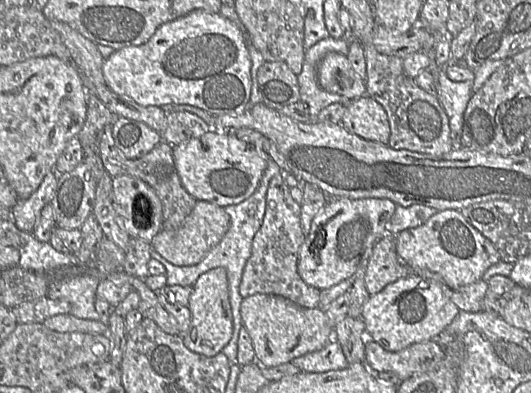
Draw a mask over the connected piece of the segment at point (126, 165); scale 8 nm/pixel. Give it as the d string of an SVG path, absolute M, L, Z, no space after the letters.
M108 123L99 140L99 151L104 168L111 177L132 176L141 179L153 188L162 203L162 230L177 229L193 210L197 200L185 190L180 181L175 168L171 145L161 141L146 155L137 159L128 159L115 146L112 137L112 123Z

